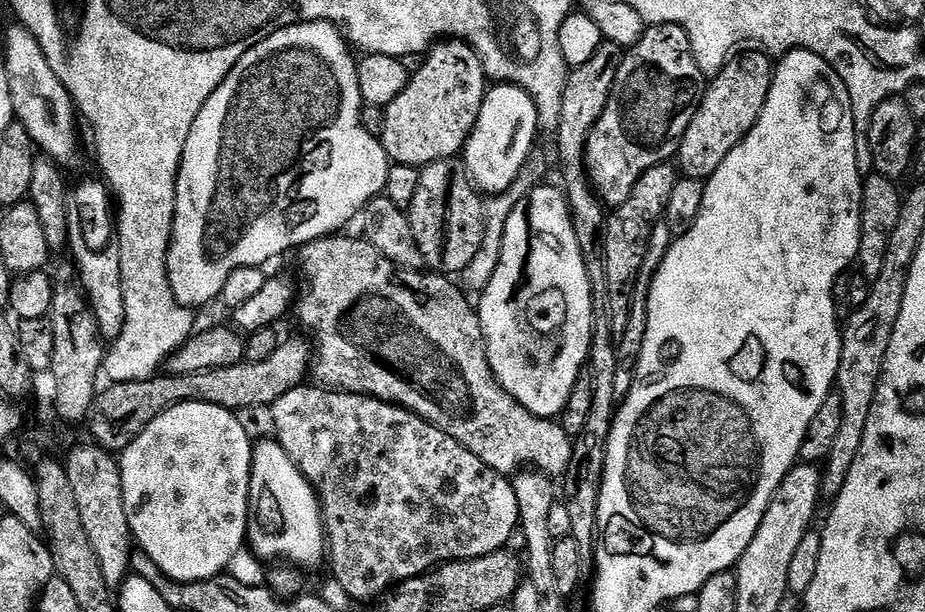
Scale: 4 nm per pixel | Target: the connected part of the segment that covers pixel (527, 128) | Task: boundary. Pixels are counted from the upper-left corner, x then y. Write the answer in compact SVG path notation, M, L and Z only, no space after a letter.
M509 83L493 85L484 95L472 132L463 145L462 163L468 168L473 185L484 194L507 190L528 157L533 155L532 143L538 137L538 129L538 110L530 95Z

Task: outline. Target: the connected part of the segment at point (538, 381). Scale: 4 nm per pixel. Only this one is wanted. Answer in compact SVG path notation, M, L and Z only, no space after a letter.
M556 187L553 192L540 192L537 188L533 189L536 196L529 193L524 200L518 202L516 206L513 208L513 212L510 214L508 219L506 220L505 230L504 233L508 235L508 240L501 238L501 246L500 246L500 253L504 255L504 264L501 262L497 262L497 266L500 268L500 272L494 270L493 274L496 276L496 280L490 278L489 282L492 284L492 288L486 286L484 291L488 294L488 300L483 297L479 297L478 300L478 315L480 318L480 326L482 328L482 334L484 335L484 350L485 354L487 355L489 352L492 352L492 360L488 364L496 364L496 370L493 372L494 375L497 372L500 372L500 376L496 379L498 383L500 383L501 387L505 388L508 393L510 393L523 408L528 410L530 414L534 414L535 416L542 416L545 418L556 418L561 415L564 409L569 404L569 400L572 396L572 392L578 387L578 381L576 379L580 376L580 371L583 370L584 364L586 368L586 361L589 359L590 356L590 329L593 327L594 324L594 315L592 316L592 280L588 277L588 268L586 265L586 257L582 254L582 250L579 249L578 239L575 237L574 226L572 225L572 213L569 211L569 204L565 199L565 193L561 191L559 187Z

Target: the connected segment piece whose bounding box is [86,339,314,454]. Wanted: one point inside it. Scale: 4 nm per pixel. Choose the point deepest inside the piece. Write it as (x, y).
(121, 412)

